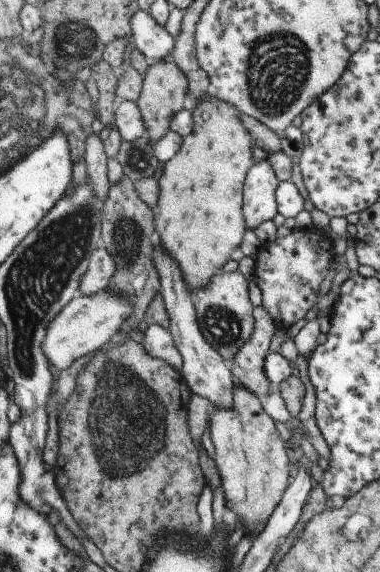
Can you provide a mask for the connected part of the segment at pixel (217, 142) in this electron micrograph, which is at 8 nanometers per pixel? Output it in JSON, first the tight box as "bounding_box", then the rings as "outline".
{"bounding_box":[156,92,255,292],"outline":[[[213,92],[210,96],[206,96],[197,106],[193,109],[194,118],[194,131],[188,136],[183,138],[183,144],[180,151],[170,160],[165,163],[164,169],[162,170],[162,176],[159,179],[159,186],[161,189],[158,210],[160,213],[160,219],[156,219],[158,233],[160,233],[160,239],[162,243],[166,245],[166,249],[170,249],[170,253],[174,253],[174,257],[178,257],[178,261],[181,263],[181,268],[183,269],[183,274],[185,275],[185,280],[189,285],[192,292],[196,288],[201,288],[202,286],[207,286],[210,280],[216,276],[216,273],[220,272],[220,268],[232,255],[232,251],[242,243],[244,235],[246,235],[246,230],[248,229],[246,218],[245,218],[245,181],[249,175],[249,171],[255,166],[254,163],[254,145],[253,135],[250,130],[245,126],[243,122],[243,113],[233,104],[224,101],[222,98],[216,96]]]}

